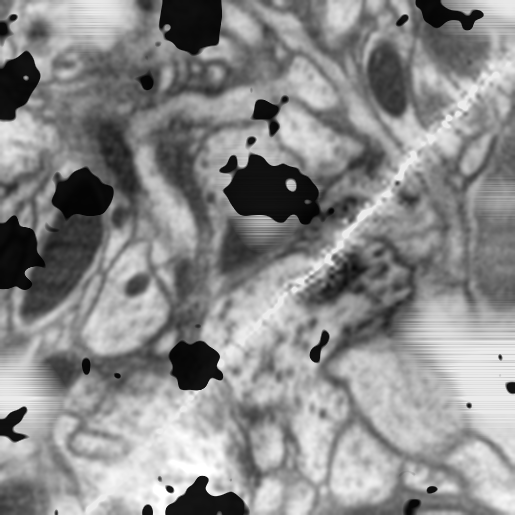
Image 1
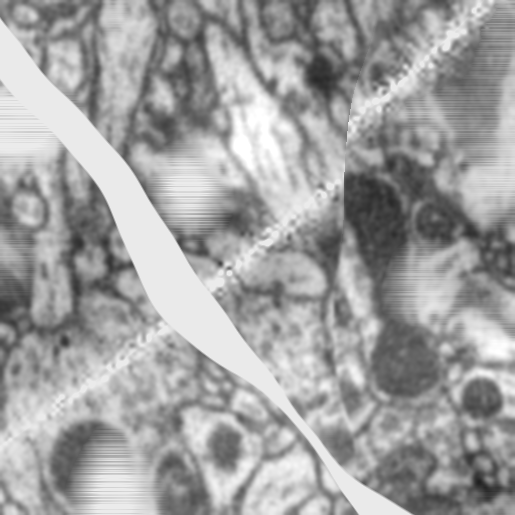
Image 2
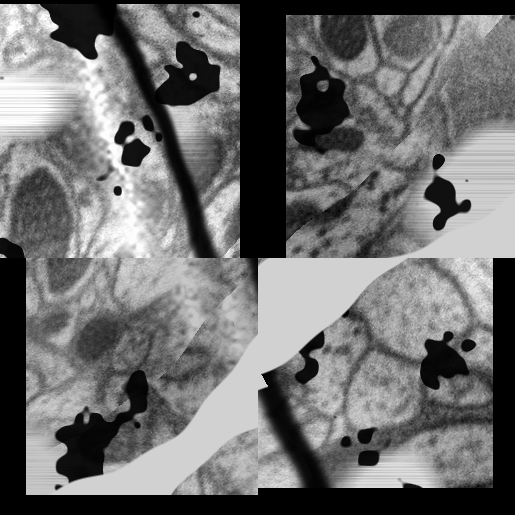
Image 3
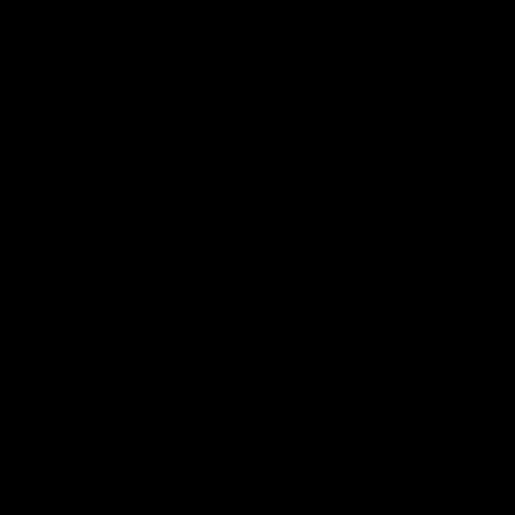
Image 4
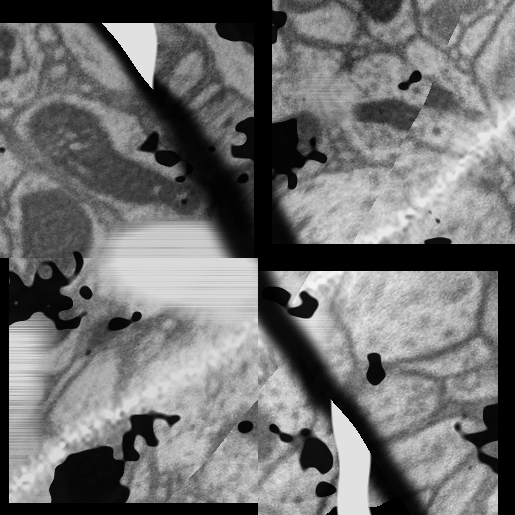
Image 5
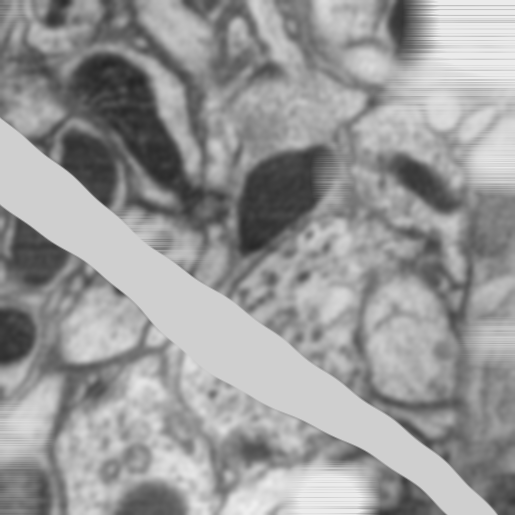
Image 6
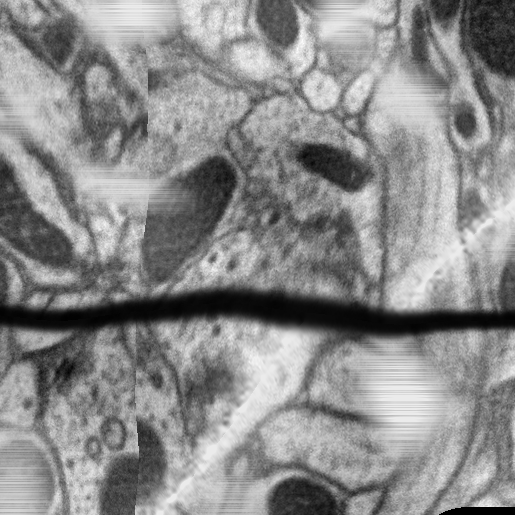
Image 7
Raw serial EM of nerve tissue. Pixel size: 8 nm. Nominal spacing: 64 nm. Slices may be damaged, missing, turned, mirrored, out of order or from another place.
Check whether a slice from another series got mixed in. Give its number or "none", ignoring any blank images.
2

